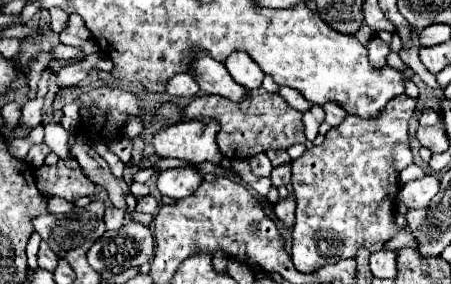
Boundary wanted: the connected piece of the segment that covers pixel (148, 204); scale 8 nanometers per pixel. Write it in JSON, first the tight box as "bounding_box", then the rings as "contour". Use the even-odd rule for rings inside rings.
{"bounding_box":[136,195,158,213],"contour":[[[146,195],[146,197],[140,197],[138,199],[138,205],[136,205],[136,211],[142,211],[142,213],[156,213],[158,211],[158,201],[152,197],[152,195]]]}

